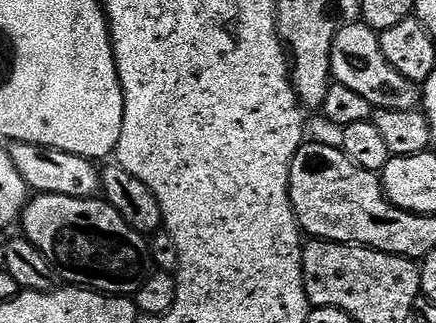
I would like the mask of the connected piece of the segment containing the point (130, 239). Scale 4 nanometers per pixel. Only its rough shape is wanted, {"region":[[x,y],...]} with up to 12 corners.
{"region":[[35,194],[22,235],[60,281],[134,297],[149,240],[103,198]]}

